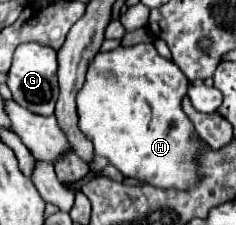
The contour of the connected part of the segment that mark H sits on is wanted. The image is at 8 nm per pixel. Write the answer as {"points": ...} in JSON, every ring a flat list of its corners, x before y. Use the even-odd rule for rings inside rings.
{"points":[[152,43,118,47,110,53,98,53,86,73,86,81,76,95,80,129,94,143,94,153,106,157,124,177,136,177,162,189,186,189,198,181,194,157,198,151,196,133,180,107,188,91,186,75,172,61,158,55]]}

